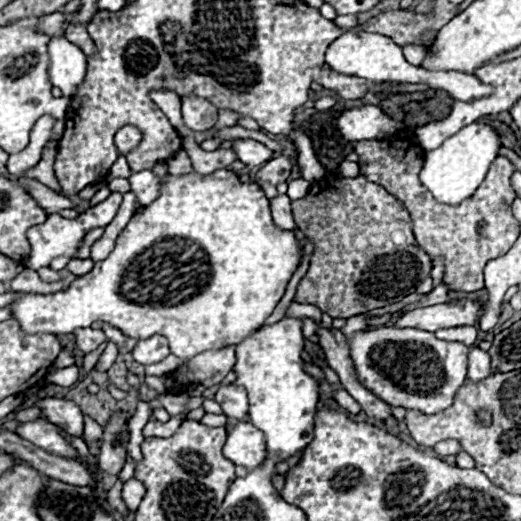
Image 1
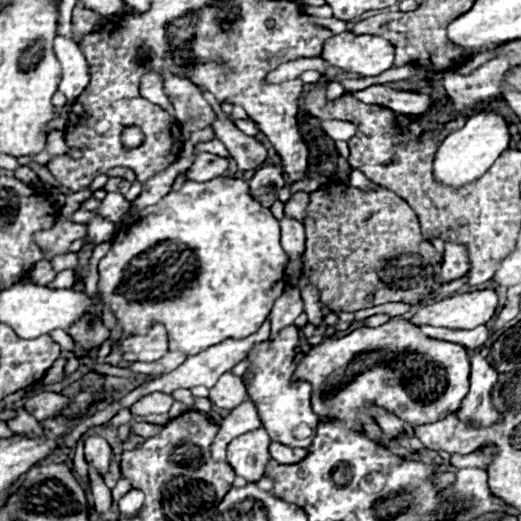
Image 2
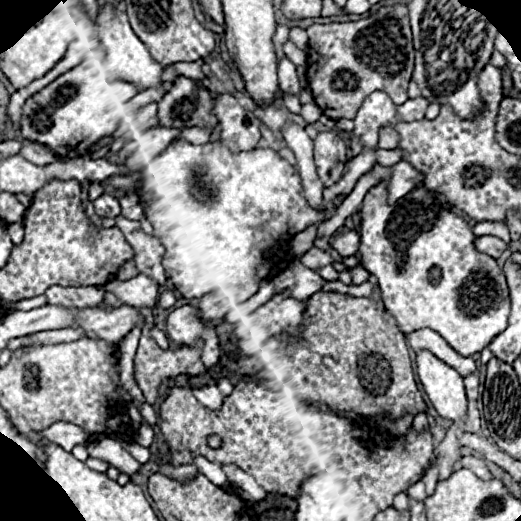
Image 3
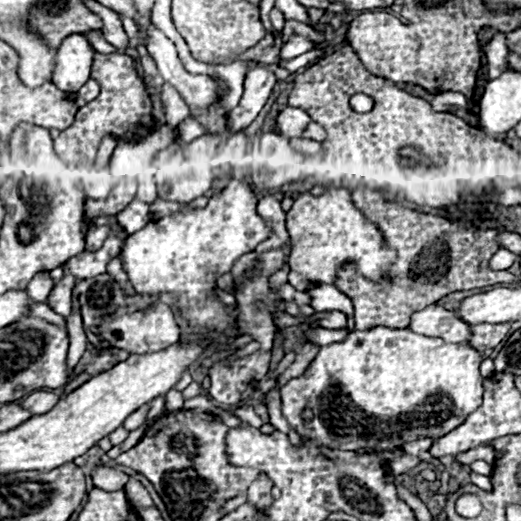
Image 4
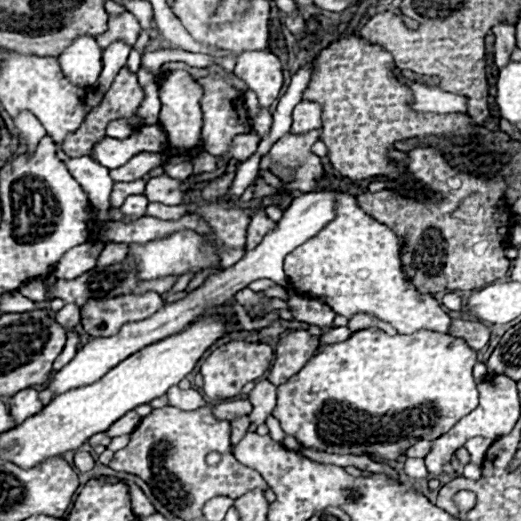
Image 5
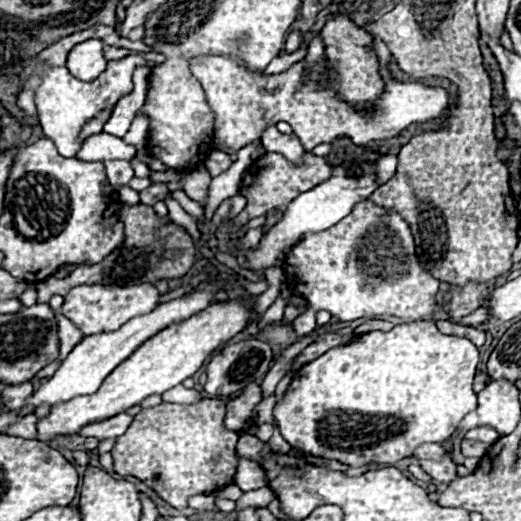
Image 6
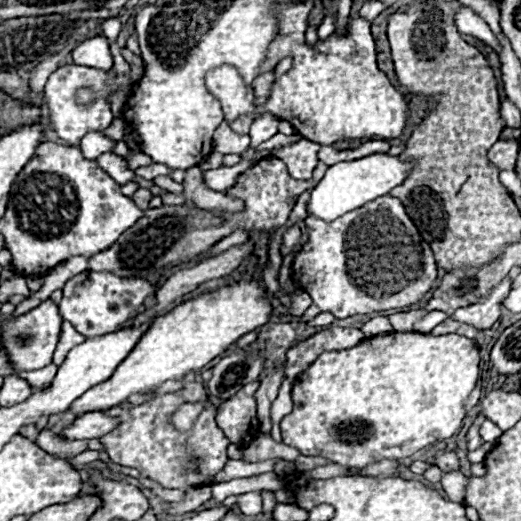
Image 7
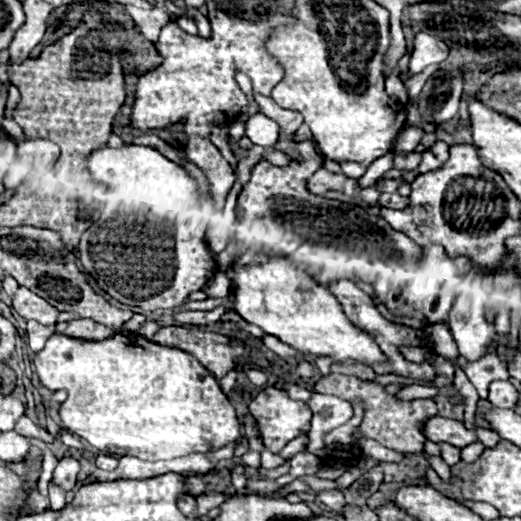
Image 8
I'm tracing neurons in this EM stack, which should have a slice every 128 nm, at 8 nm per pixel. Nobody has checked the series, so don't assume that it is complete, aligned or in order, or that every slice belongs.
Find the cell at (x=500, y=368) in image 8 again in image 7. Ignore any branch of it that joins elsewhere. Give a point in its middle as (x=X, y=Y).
(x=40, y=377)

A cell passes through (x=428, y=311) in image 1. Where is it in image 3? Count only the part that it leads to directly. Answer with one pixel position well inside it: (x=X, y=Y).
(x=446, y=387)

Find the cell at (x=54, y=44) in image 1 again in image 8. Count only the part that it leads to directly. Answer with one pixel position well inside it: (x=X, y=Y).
(x=427, y=51)

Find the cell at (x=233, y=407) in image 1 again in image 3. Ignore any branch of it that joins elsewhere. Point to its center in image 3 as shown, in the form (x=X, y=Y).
(x=331, y=155)

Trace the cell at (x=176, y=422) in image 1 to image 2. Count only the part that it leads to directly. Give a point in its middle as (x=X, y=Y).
(x=146, y=430)

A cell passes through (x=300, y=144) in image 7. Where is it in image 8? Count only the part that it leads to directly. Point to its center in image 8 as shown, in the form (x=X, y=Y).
(x=219, y=175)

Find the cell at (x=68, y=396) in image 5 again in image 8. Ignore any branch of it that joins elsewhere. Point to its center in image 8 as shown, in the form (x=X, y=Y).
(x=282, y=301)

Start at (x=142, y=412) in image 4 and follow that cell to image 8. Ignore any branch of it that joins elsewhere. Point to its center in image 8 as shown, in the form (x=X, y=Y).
(x=437, y=429)

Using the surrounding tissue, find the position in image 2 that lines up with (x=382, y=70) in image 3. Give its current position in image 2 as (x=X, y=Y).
(x=200, y=482)

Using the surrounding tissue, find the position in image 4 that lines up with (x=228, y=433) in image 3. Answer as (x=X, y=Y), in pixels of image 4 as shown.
(x=363, y=118)

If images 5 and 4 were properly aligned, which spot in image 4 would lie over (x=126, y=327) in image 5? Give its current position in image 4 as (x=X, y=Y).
(x=133, y=327)

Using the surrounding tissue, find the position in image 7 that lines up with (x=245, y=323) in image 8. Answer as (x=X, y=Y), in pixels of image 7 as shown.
(x=269, y=325)

